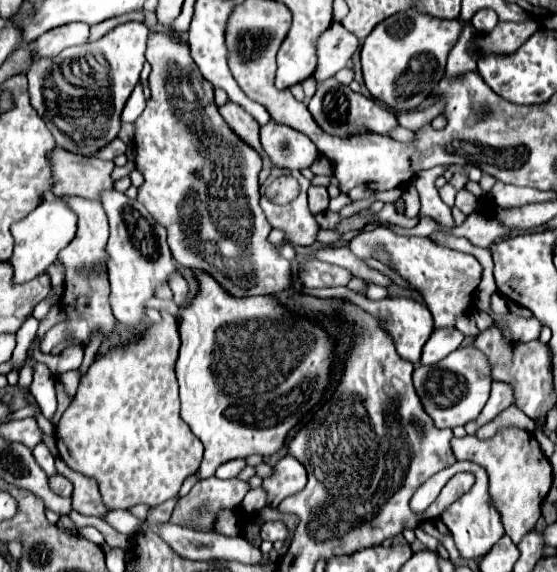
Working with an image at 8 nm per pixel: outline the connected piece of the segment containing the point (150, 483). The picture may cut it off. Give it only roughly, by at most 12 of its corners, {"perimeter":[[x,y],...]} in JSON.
{"perimeter":[[179,324],[91,364],[55,428],[109,510],[175,498]]}

